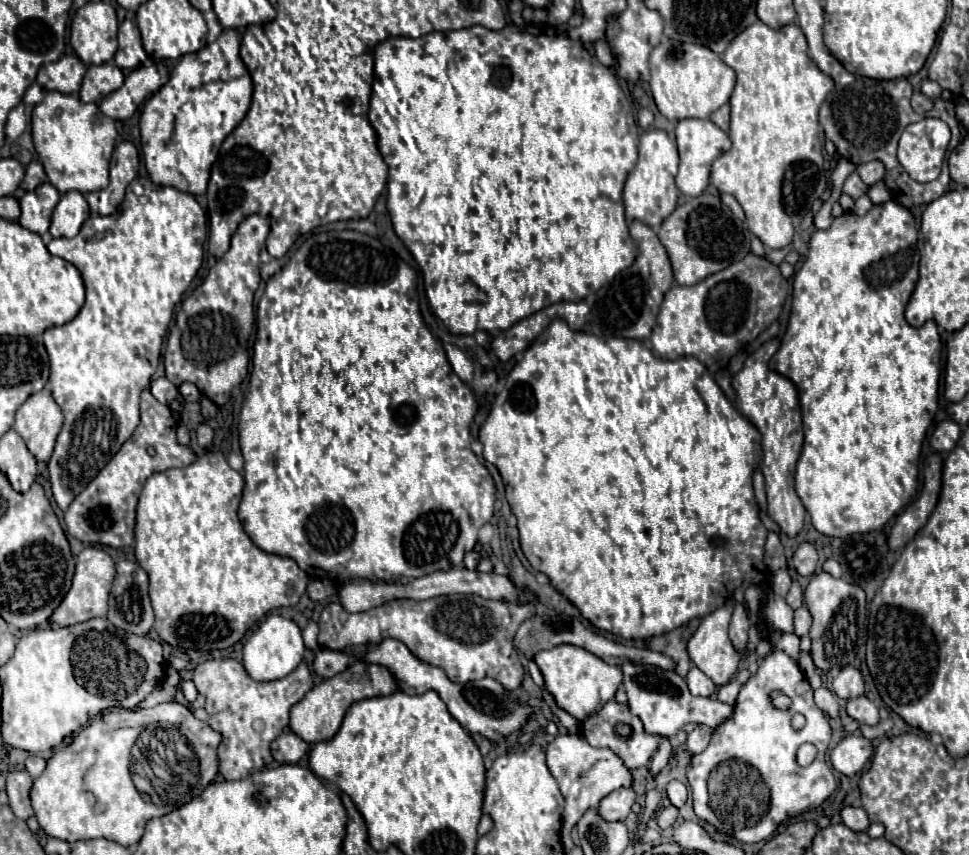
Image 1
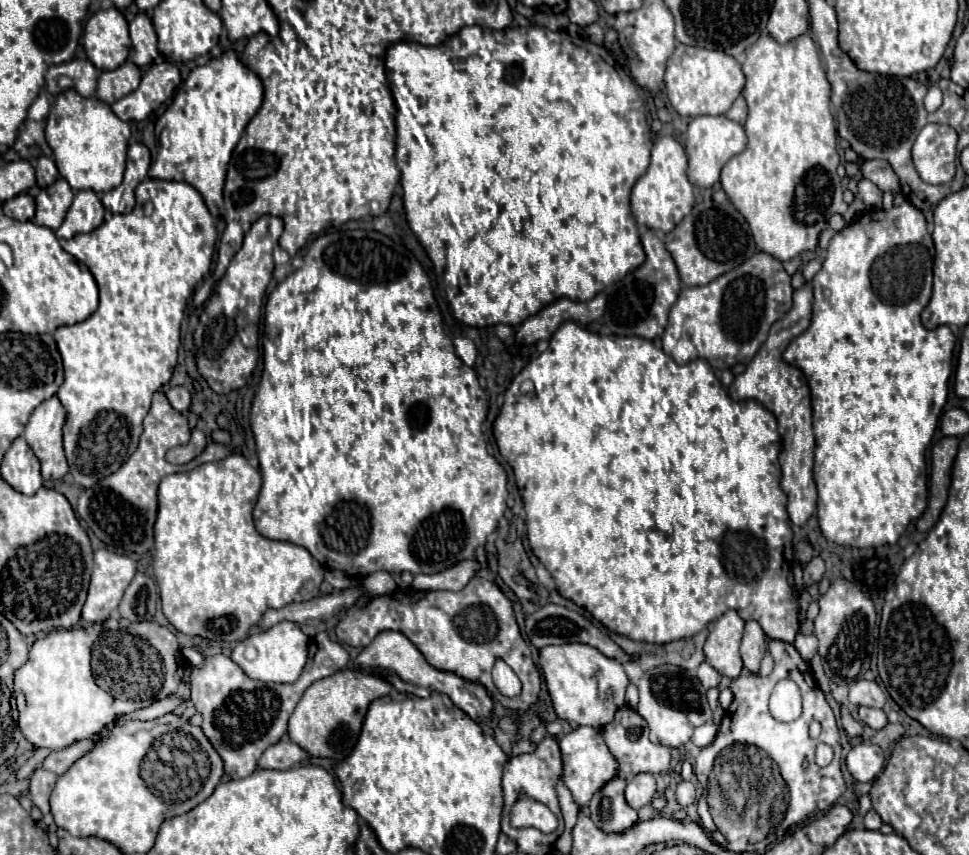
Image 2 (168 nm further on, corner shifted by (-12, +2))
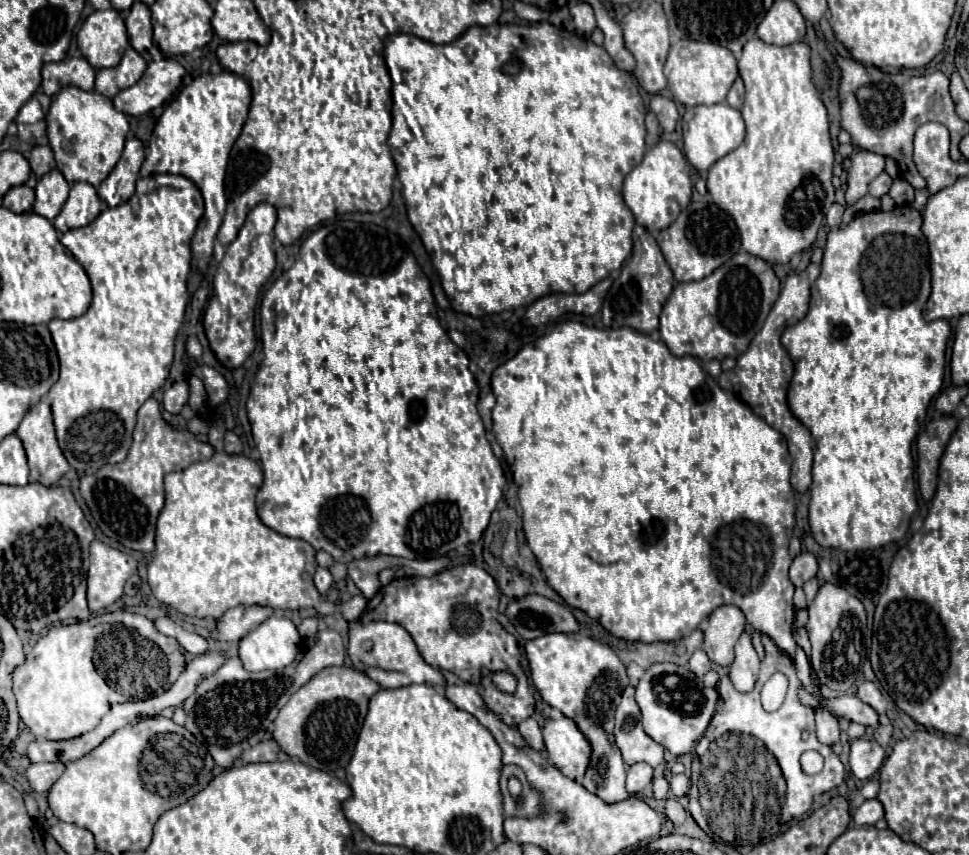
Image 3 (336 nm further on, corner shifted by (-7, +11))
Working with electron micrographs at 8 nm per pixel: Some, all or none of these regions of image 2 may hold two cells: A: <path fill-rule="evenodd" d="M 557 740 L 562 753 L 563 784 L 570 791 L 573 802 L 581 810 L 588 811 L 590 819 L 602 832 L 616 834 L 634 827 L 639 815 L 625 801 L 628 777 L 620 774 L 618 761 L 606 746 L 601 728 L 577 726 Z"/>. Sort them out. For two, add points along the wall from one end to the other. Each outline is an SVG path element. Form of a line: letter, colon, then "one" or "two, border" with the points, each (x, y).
A: two, border (619, 774), (604, 784), (591, 797), (589, 804), (585, 808), (586, 810)

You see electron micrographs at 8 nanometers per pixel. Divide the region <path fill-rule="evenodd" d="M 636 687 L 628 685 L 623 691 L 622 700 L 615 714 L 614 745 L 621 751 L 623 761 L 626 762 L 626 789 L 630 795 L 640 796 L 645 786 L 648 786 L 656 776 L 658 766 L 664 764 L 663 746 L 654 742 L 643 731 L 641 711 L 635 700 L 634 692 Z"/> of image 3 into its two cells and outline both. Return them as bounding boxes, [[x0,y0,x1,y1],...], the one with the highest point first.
[[614,685,664,769],[626,762,656,796]]

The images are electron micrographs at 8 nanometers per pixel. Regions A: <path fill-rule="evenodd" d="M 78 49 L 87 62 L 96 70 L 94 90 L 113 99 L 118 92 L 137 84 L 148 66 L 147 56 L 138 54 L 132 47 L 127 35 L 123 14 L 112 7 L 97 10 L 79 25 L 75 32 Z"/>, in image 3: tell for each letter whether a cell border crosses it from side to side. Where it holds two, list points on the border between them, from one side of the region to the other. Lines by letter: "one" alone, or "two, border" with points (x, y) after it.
A: two, border (129, 47), (124, 51), (116, 65), (96, 71)

